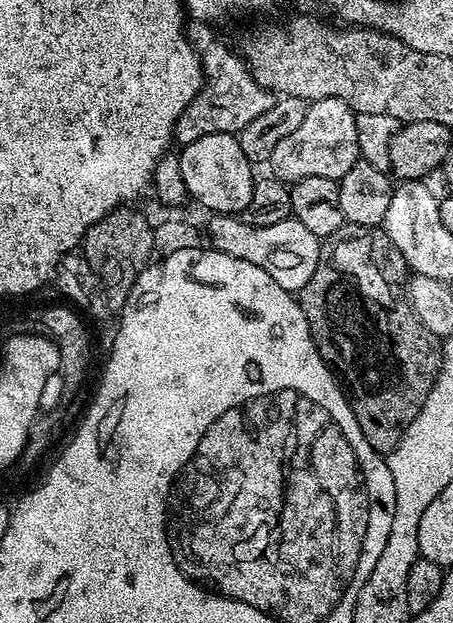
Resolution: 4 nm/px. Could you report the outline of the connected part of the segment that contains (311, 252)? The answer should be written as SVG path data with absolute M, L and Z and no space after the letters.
M237 215L210 216L207 241L212 248L220 253L231 255L235 259L243 259L247 263L255 263L255 267L263 267L279 287L290 291L299 291L315 275L323 256L322 242L303 223L288 219L270 226L255 226L245 224Z

